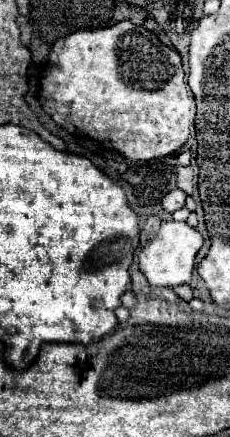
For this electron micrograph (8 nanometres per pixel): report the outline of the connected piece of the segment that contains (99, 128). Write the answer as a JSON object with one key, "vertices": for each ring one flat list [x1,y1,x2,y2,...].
{"vertices":[[121,21,99,31,77,31,59,39,49,51,39,93,43,111,65,131,85,133,99,143,117,143,117,151,133,161,171,155,183,147,189,137,191,91,185,81,181,55,163,45,155,33,131,21]]}

